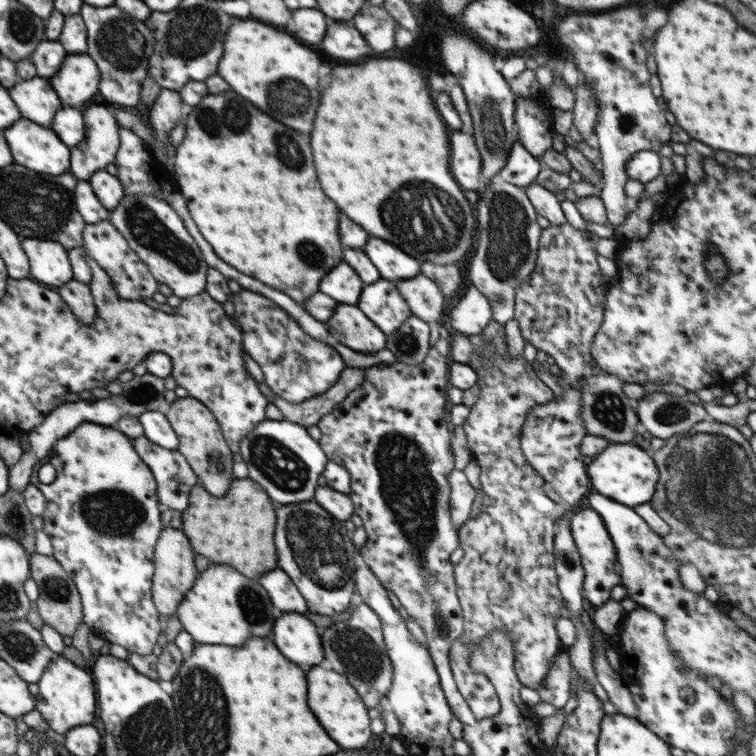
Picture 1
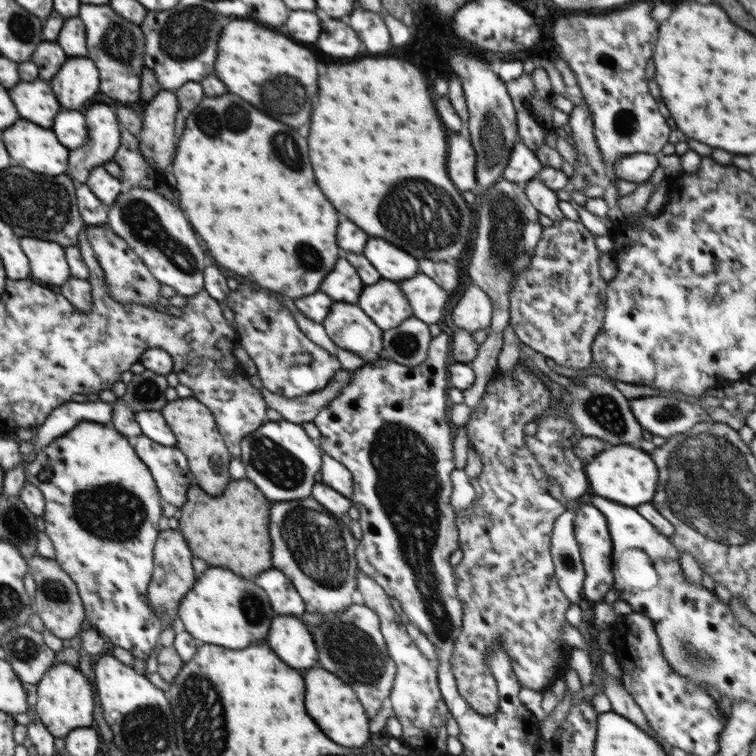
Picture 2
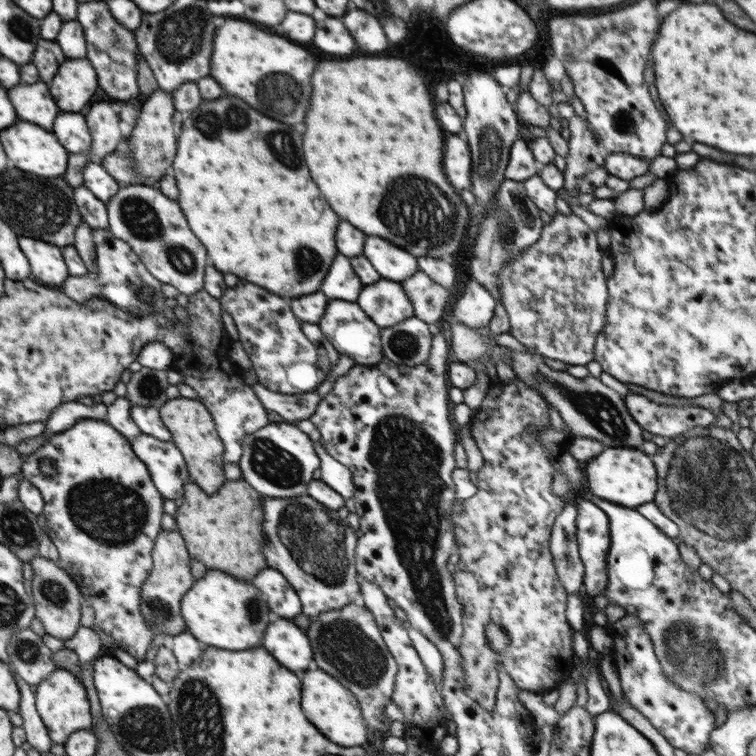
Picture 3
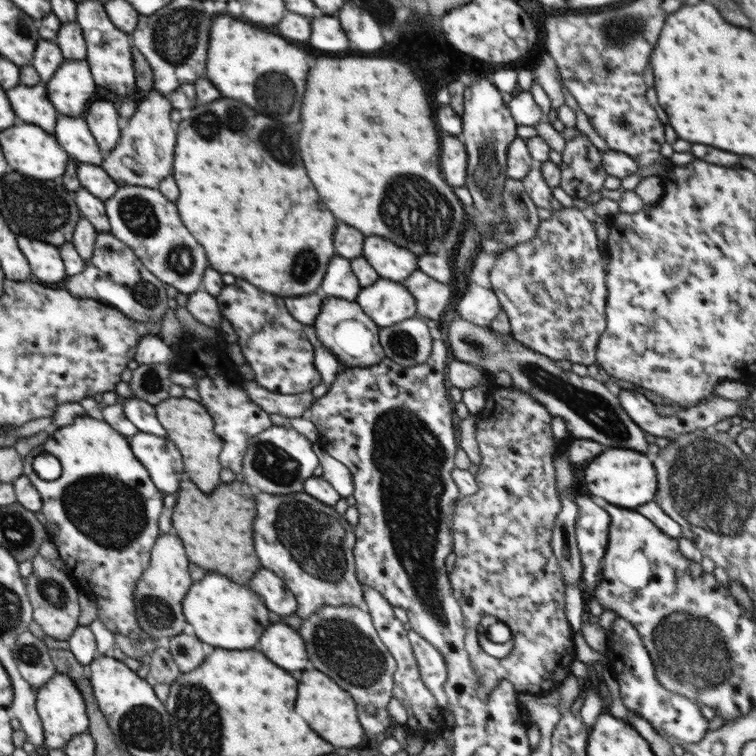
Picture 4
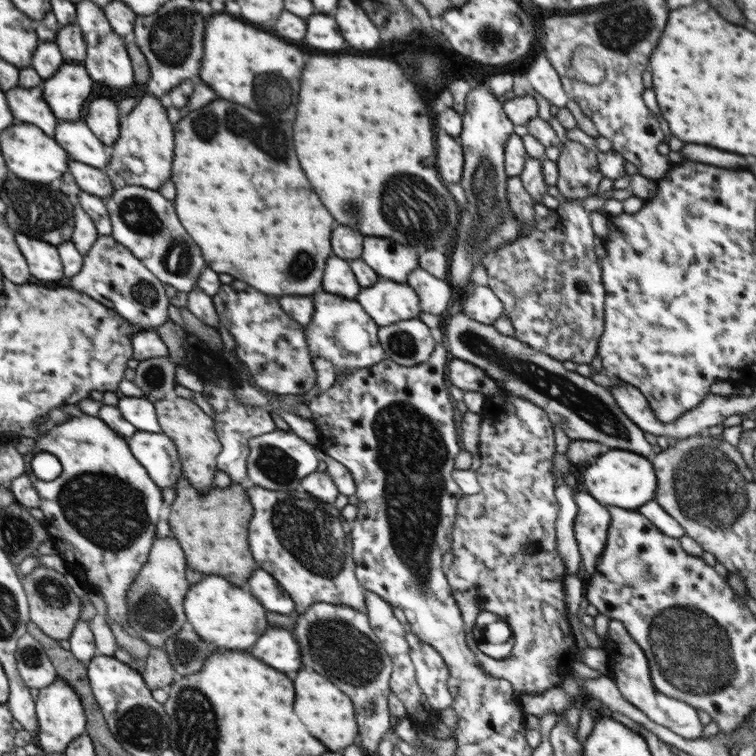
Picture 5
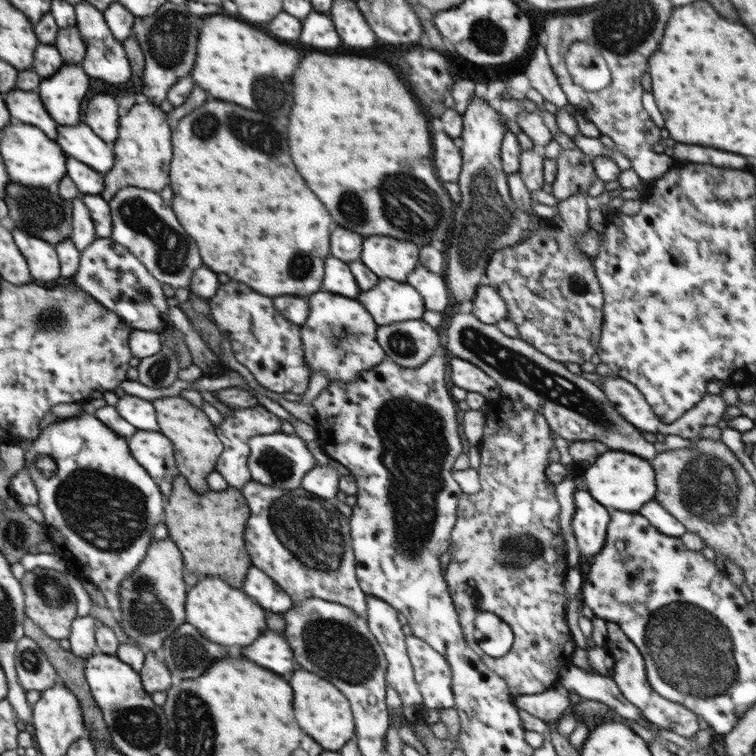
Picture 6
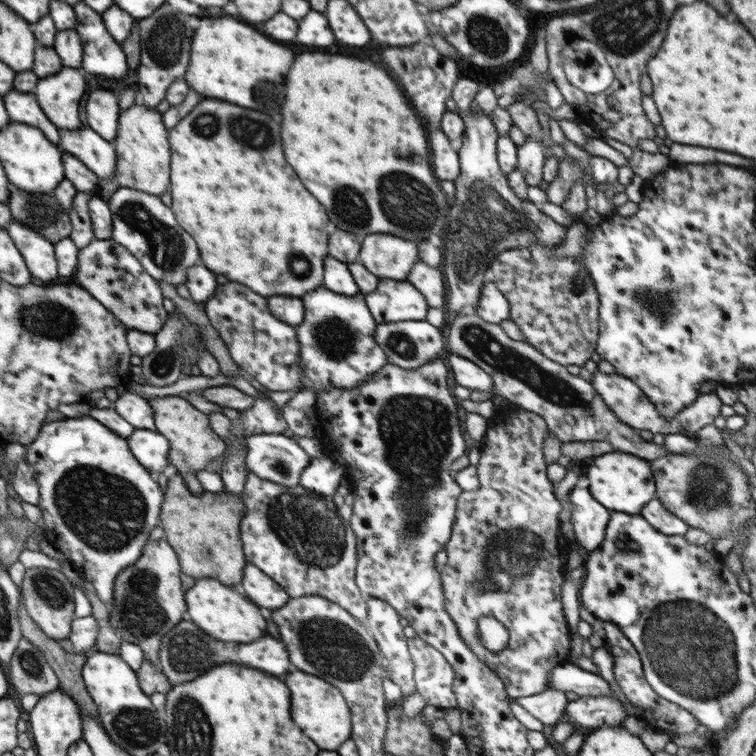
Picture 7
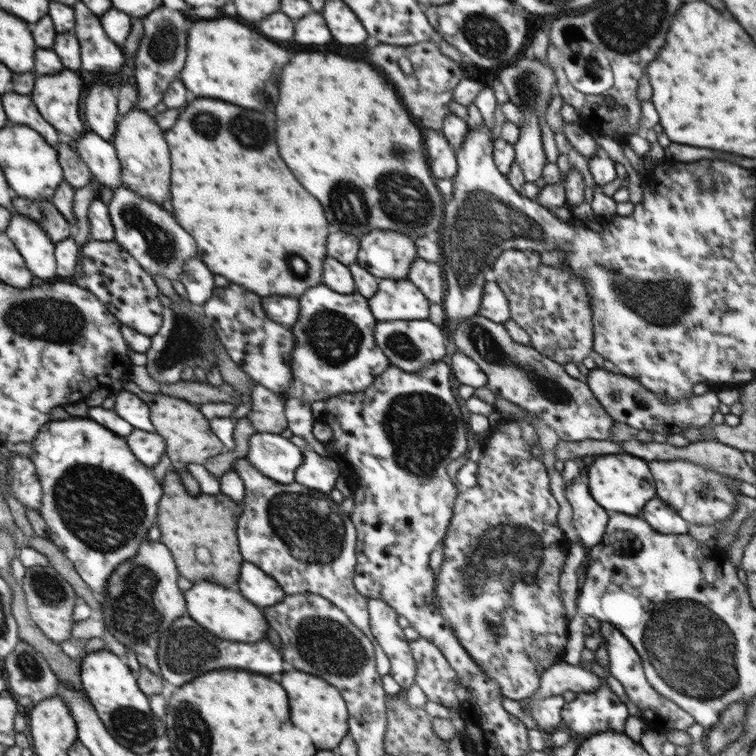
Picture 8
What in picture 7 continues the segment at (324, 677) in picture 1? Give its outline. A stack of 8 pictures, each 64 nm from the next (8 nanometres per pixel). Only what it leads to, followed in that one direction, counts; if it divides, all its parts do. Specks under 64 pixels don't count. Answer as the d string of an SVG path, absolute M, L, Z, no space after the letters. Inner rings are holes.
M300 670L288 674L286 686L292 692L292 720L312 738L322 750L338 750L340 744L351 738L351 712L342 694L329 682L304 674Z

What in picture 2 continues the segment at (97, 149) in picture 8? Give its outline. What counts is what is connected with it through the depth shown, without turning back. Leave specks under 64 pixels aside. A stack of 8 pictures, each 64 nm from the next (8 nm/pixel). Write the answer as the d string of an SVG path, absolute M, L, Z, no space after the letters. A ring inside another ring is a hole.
M60 110L56 118L56 134L59 142L68 149L76 149L88 142L88 130L85 125L85 115L74 110Z

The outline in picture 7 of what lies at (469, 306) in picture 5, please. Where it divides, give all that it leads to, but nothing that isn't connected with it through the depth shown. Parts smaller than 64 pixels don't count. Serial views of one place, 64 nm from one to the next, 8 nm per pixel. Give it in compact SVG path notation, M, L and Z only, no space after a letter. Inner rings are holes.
M484 282L475 309L482 320L492 324L509 318L509 302L493 282Z

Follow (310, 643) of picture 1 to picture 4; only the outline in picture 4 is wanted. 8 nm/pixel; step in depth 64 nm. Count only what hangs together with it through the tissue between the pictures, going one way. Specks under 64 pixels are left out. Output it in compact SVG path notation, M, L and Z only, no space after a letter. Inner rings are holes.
M282 621L272 622L260 638L260 652L264 652L276 666L284 670L304 670L311 662L304 639L290 626Z

